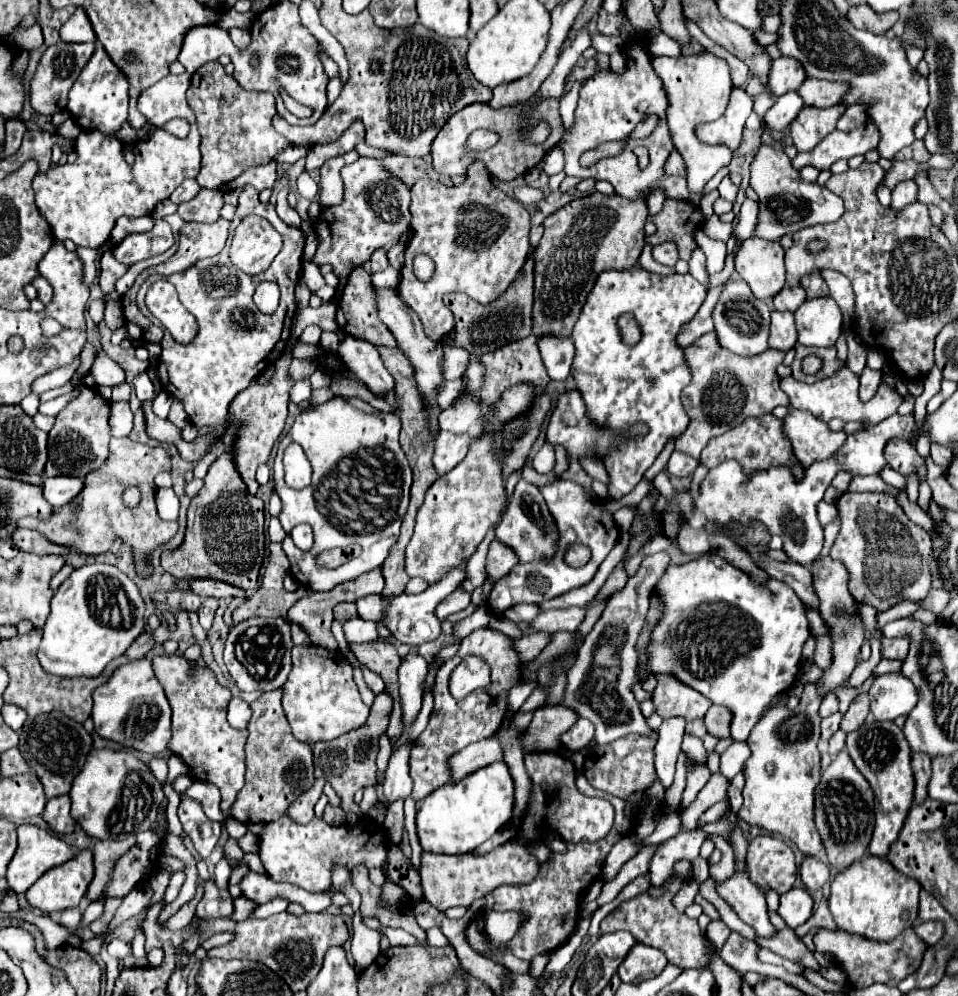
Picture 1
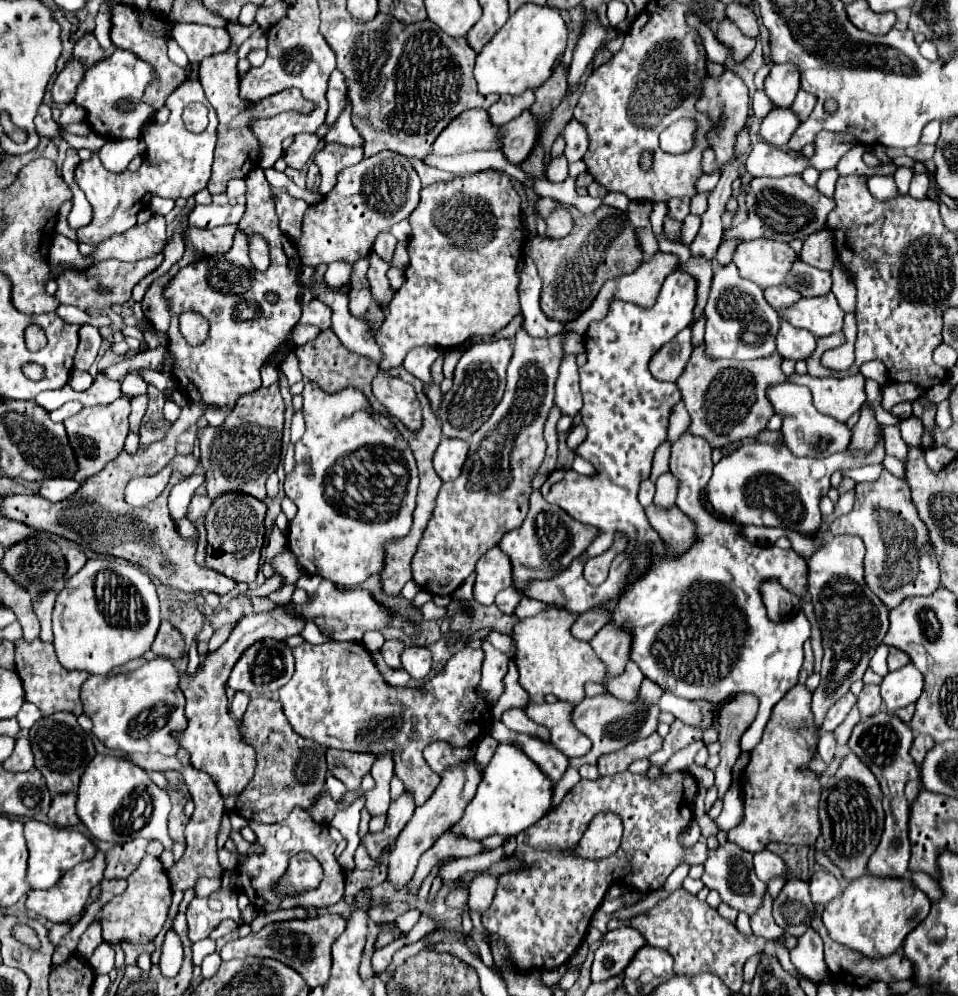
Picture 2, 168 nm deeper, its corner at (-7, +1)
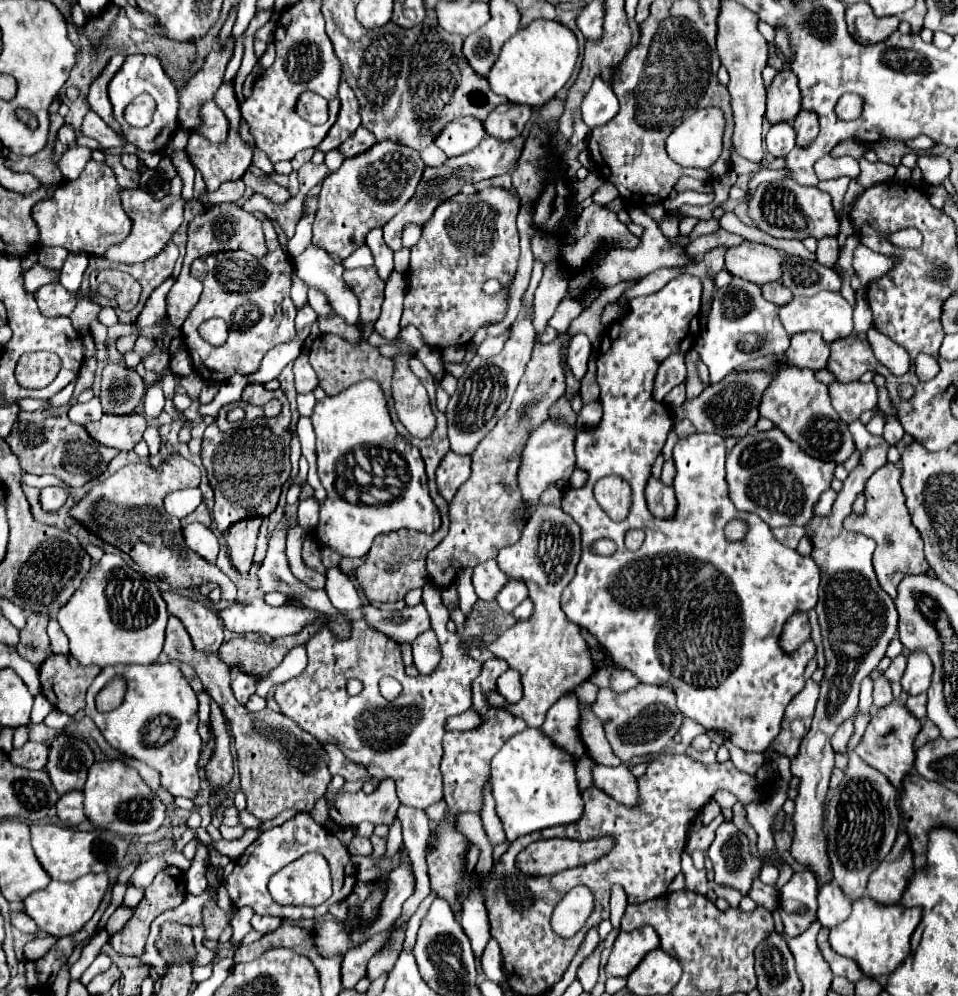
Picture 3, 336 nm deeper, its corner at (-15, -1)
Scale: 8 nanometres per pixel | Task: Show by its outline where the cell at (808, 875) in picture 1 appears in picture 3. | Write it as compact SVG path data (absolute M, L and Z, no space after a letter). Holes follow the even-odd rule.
M832 881L820 889L820 893L818 893L818 921L822 927L832 929L832 927L840 925L842 921L848 919L850 909L852 909L852 905L850 905L848 897L840 891L836 881Z

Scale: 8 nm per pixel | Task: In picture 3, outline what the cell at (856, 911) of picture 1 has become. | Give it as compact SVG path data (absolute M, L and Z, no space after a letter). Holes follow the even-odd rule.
M870 897L858 899L852 905L852 915L830 931L830 947L852 961L864 971L864 975L878 979L890 975L910 955L910 935L918 925L918 909L906 909L902 905L882 907Z

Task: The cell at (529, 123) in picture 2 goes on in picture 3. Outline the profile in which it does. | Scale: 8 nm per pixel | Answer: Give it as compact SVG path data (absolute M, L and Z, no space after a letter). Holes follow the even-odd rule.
M484 137L482 143L468 151L466 155L458 155L458 157L452 157L452 159L446 159L440 167L426 167L424 169L424 175L416 187L416 195L404 205L404 209L400 213L396 213L386 225L384 225L384 241L386 245L392 249L392 251L398 251L402 247L402 231L406 225L410 223L416 223L416 225L424 225L426 219L430 219L432 211L444 201L444 199L450 199L454 193L458 195L460 193L460 187L464 183L464 179L492 179L496 175L502 175L506 171L510 171L520 153L522 153L522 145L524 145L524 137L518 137L518 139L512 139L512 141L498 141L494 137Z

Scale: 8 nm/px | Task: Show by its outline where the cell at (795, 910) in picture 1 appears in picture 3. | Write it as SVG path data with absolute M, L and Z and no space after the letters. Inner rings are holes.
M808 869L794 873L792 879L782 887L778 905L788 939L800 935L816 919L816 895L816 877Z

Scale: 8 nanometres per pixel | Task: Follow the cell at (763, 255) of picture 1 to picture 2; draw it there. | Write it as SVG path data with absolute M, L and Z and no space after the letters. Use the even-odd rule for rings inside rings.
M754 239L742 241L736 247L734 259L740 275L762 289L782 285L792 261L796 261L796 253L788 243Z

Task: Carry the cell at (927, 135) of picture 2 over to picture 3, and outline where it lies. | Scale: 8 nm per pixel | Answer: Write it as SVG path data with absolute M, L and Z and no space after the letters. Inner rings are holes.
M918 135L916 139L908 139L906 145L908 145L910 149L916 149L916 151L926 151L926 149L930 149L930 147L934 145L934 141L928 139L926 135Z

